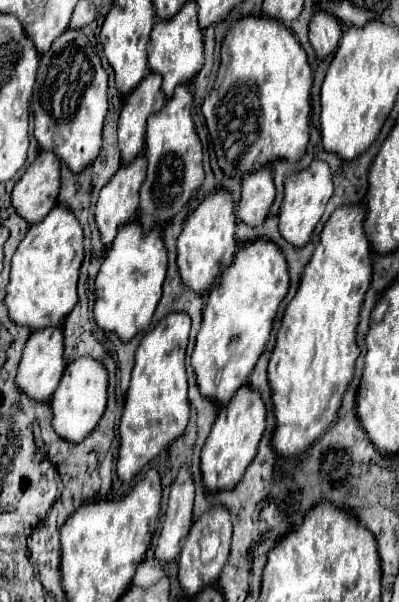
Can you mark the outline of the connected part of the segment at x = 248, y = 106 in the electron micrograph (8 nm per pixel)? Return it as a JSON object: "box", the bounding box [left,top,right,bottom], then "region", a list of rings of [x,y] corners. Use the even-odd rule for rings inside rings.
{"box":[202,17,312,177],"region":[[[246,17],[230,27],[220,55],[222,61],[218,67],[216,83],[202,103],[202,113],[206,117],[218,165],[224,175],[244,177],[280,159],[286,159],[290,163],[298,161],[304,155],[310,137],[312,69],[294,33],[282,27],[282,23],[278,23],[276,19]]]}

